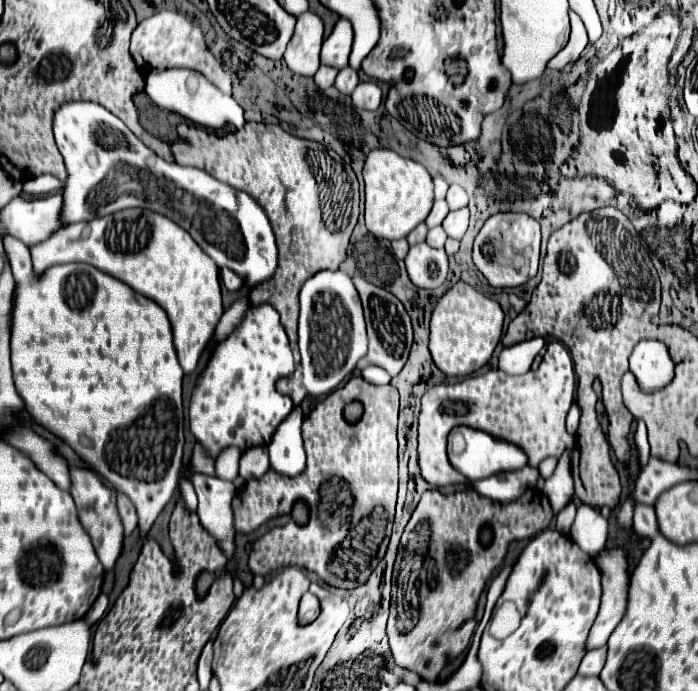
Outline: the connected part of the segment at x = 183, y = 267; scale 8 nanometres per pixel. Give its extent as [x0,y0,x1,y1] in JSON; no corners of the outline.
[29,208,223,374]

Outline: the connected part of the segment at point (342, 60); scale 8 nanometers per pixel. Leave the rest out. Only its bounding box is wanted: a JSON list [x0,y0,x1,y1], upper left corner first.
[321,18,353,68]

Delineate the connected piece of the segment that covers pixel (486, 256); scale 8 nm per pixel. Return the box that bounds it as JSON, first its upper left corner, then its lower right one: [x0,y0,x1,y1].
[473,212,541,288]

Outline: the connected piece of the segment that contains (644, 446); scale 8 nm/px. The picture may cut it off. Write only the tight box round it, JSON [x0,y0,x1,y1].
[635,420,650,468]

